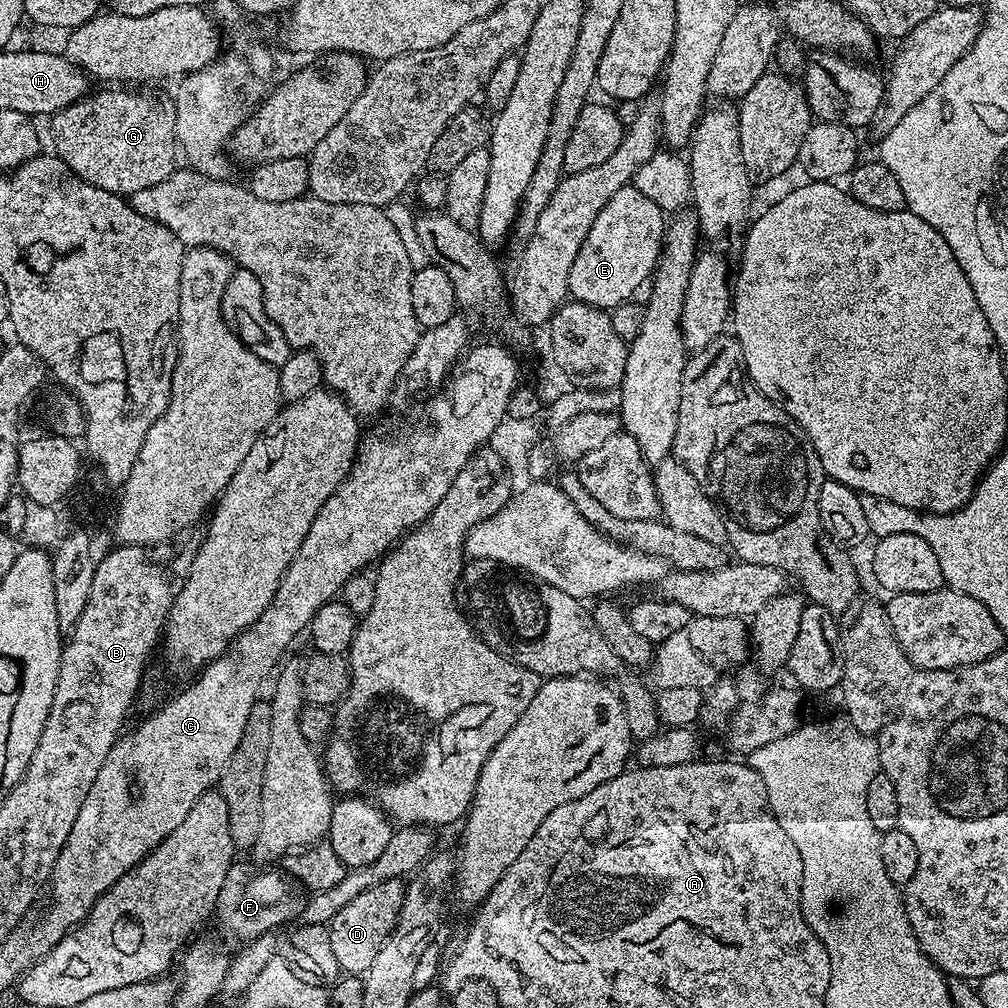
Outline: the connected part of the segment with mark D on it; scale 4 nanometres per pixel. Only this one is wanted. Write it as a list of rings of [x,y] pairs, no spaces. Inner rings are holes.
[[[403,879],[387,880],[362,894],[358,898],[342,906],[342,910],[327,925],[330,934],[330,946],[334,950],[334,958],[338,958],[338,966],[344,974],[362,974],[370,970],[374,958],[386,942],[388,935],[394,930],[404,902],[406,884]]]

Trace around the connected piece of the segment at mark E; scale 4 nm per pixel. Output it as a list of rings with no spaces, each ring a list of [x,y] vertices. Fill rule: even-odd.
[[[631,186],[618,190],[606,202],[602,214],[594,218],[594,226],[590,226],[590,234],[586,234],[586,242],[582,242],[582,250],[578,250],[574,266],[570,266],[571,299],[605,310],[629,303],[635,297],[632,295],[640,287],[643,289],[656,271],[660,249],[664,247],[665,227],[666,213],[654,206],[646,194]]]

